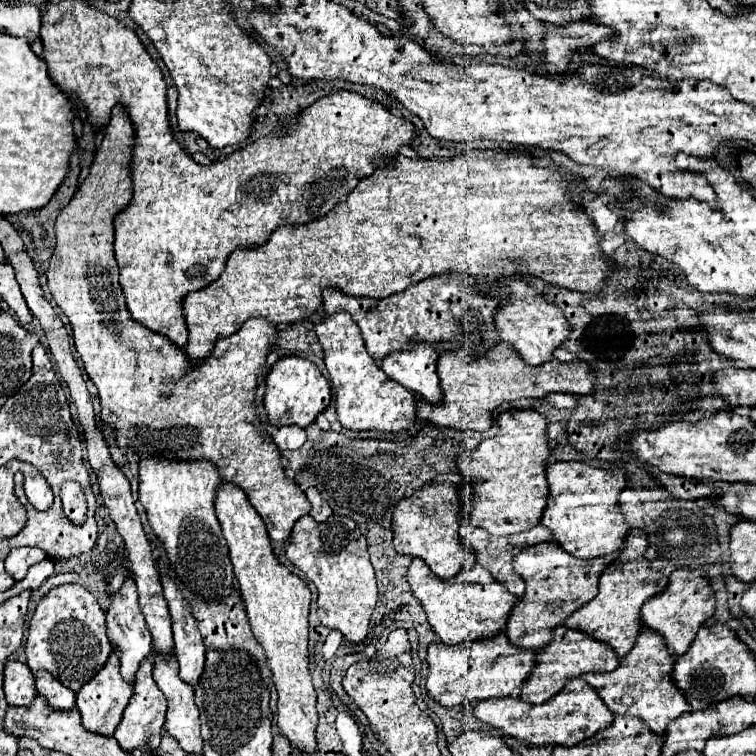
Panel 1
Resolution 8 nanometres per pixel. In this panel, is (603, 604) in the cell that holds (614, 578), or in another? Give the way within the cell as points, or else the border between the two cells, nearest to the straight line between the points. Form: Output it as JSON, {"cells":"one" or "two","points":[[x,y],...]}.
{"cells":"one","points":[[607,580]]}

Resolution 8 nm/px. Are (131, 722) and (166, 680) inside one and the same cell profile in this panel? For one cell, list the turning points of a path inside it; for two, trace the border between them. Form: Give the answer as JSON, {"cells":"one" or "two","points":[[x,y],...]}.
{"cells":"two","points":[[152,657],[154,662],[154,681],[167,699],[164,731]]}

